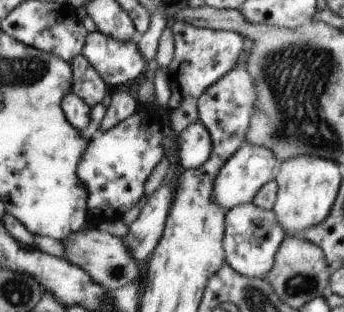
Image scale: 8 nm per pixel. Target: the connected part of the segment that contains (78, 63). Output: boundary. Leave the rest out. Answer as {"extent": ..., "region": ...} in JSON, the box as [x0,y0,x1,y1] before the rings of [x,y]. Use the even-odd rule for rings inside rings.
{"extent":[71,55,107,107],"region":[[[83,55],[73,59],[71,71],[73,71],[71,93],[89,107],[95,107],[97,103],[101,103],[103,95],[107,93],[107,85]]]}

